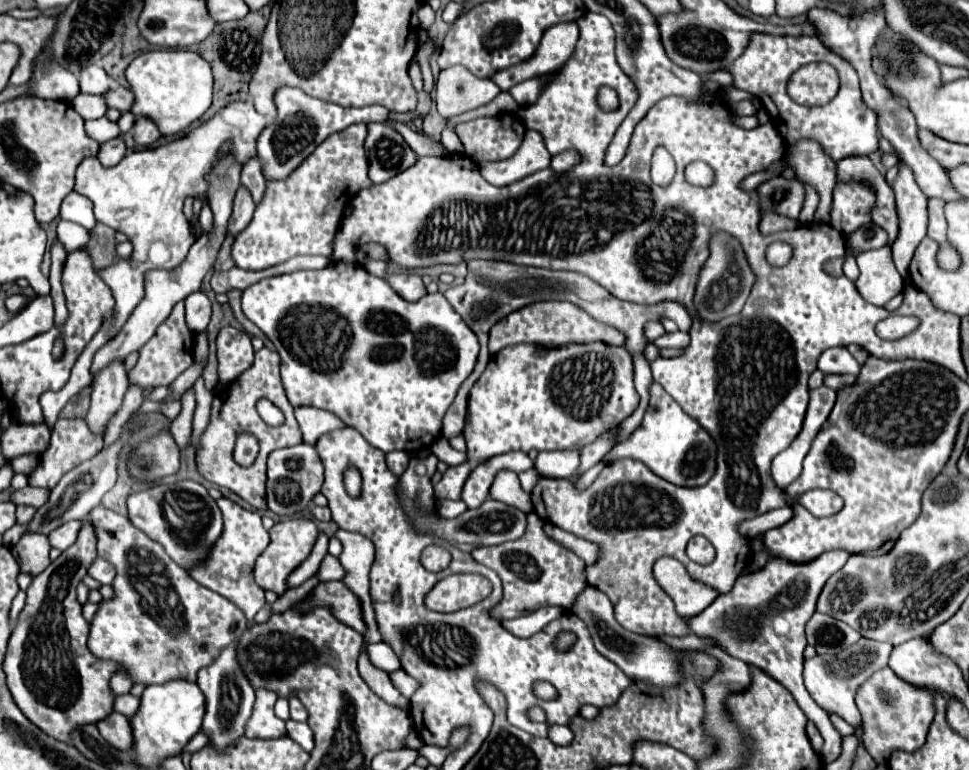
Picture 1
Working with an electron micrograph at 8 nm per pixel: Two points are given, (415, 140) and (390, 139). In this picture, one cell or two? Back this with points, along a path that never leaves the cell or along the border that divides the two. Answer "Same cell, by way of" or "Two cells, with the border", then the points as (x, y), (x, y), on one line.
Two cells, with the border (392, 123), (392, 126), (405, 138), (405, 141), (409, 144), (409, 147), (411, 147), (411, 149), (413, 149), (413, 151), (417, 154), (418, 158)

